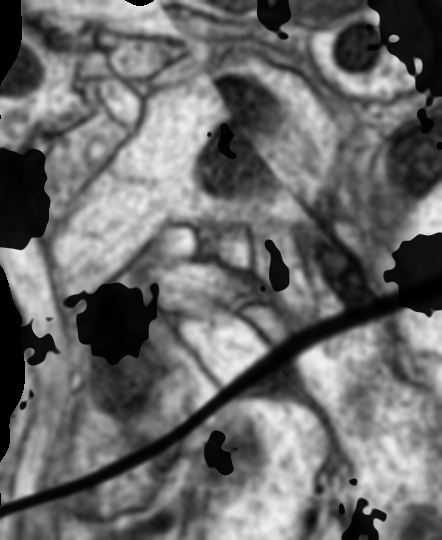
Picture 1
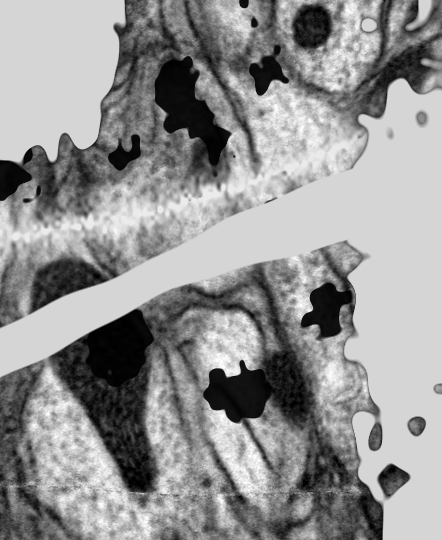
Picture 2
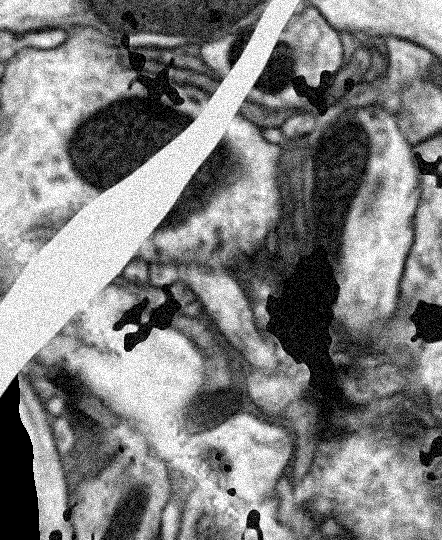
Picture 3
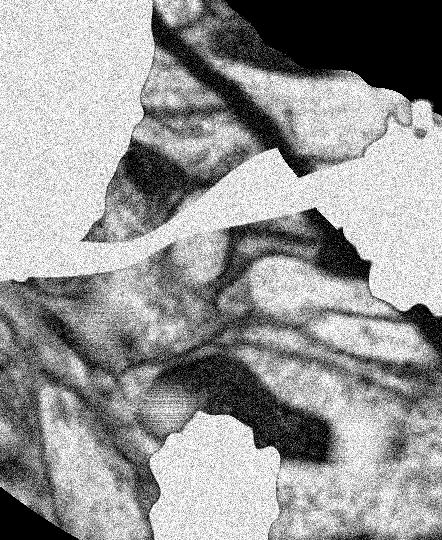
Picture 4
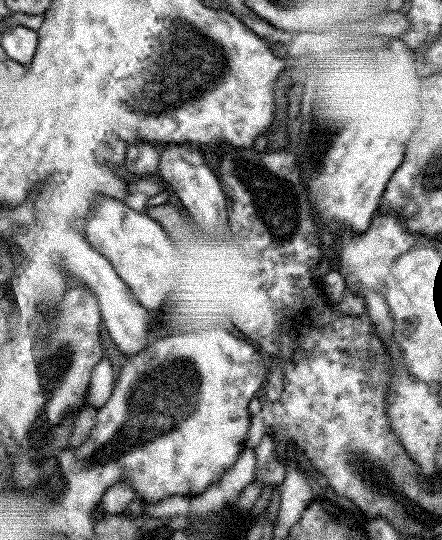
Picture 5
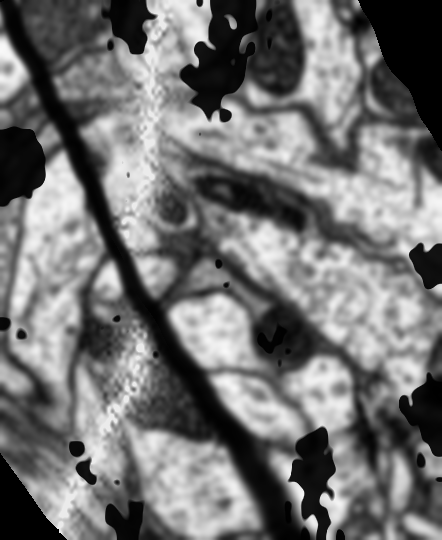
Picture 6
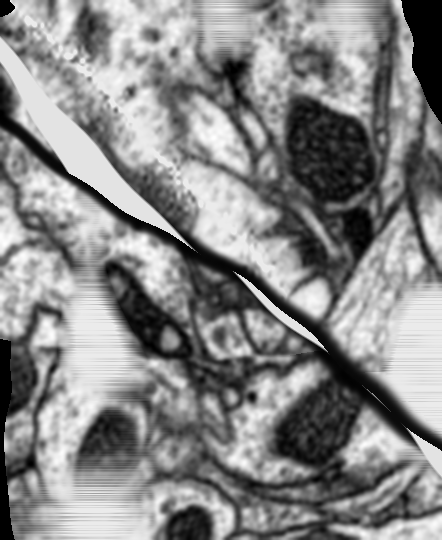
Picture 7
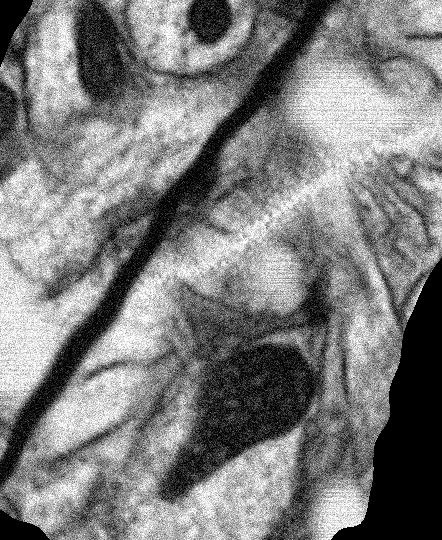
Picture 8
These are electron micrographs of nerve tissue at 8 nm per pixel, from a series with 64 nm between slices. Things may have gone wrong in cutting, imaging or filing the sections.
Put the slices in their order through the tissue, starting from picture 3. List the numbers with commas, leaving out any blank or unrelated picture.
3, 5, 1, 7, 6, 8, 2, 4

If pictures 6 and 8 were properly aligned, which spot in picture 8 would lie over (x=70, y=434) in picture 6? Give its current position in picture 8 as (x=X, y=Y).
(x=354, y=415)

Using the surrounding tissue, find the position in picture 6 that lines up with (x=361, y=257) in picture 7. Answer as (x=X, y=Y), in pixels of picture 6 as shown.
(x=87, y=332)

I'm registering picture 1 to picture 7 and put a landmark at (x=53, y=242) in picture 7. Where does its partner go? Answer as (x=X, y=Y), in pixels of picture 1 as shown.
(x=399, y=347)

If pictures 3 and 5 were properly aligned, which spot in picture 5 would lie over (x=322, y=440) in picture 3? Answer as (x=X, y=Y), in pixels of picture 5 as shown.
(x=292, y=362)

